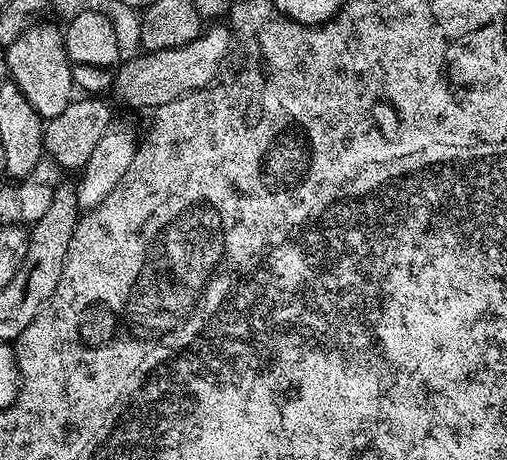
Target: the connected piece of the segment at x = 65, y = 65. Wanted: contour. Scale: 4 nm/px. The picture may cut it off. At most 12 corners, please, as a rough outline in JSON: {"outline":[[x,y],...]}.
{"outline":[[34,22],[8,75],[45,121],[74,99],[64,33]]}

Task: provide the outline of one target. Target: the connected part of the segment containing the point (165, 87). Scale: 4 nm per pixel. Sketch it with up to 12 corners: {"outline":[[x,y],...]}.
{"outline":[[227,27],[125,59],[111,91],[161,108],[215,85],[232,52]]}

